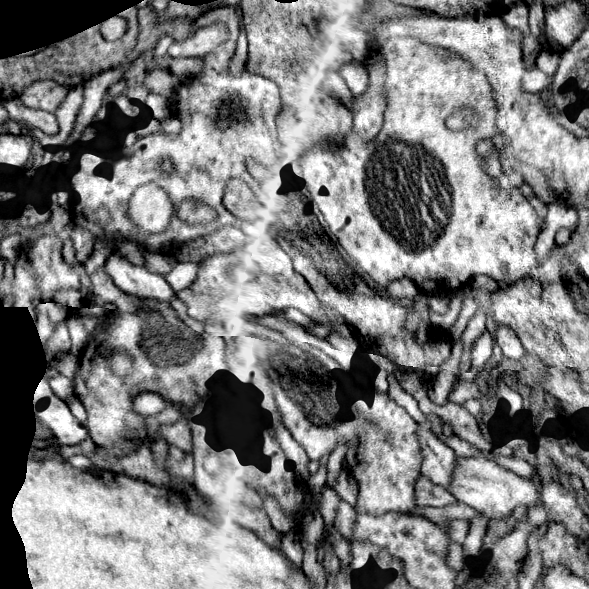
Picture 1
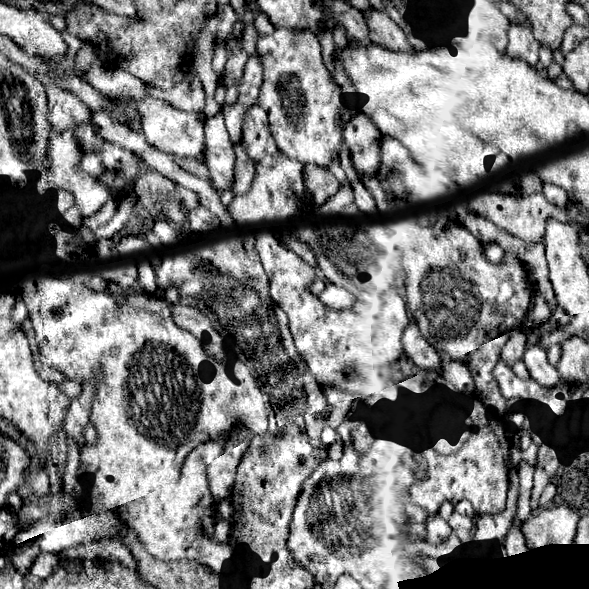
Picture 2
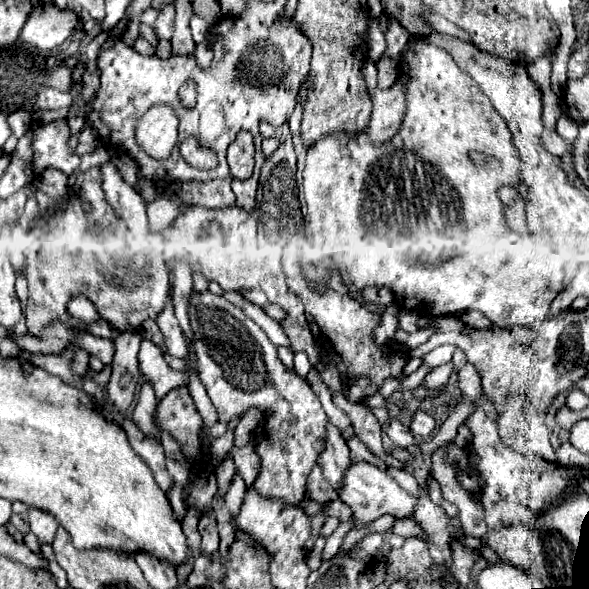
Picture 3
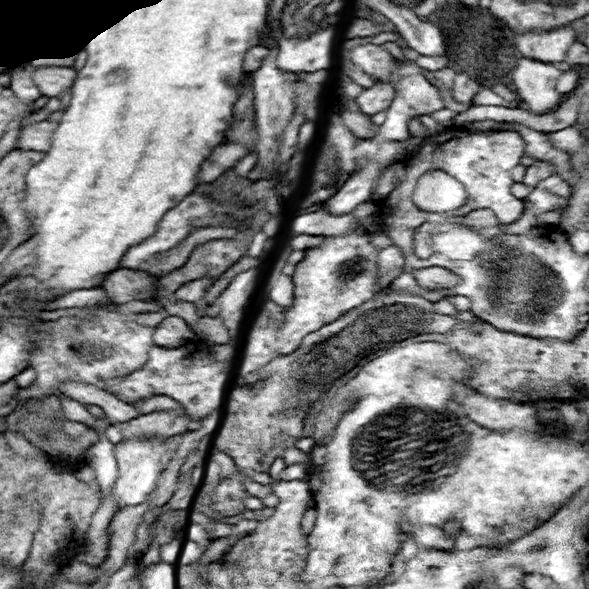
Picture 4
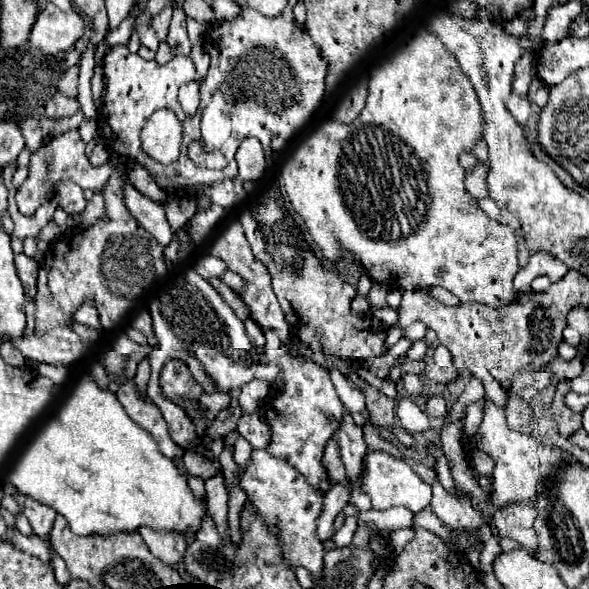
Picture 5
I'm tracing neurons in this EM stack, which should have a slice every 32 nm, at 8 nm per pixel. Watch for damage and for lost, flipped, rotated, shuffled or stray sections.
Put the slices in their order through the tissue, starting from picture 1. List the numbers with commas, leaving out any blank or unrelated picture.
1, 3, 5, 4, 2

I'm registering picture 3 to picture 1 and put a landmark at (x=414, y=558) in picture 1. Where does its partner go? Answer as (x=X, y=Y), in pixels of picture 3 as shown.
(x=284, y=552)

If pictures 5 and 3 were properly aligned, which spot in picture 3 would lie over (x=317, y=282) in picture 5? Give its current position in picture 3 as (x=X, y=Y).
(x=345, y=310)

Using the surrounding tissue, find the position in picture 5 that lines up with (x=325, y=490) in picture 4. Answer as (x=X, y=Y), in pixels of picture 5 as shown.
(x=416, y=274)

